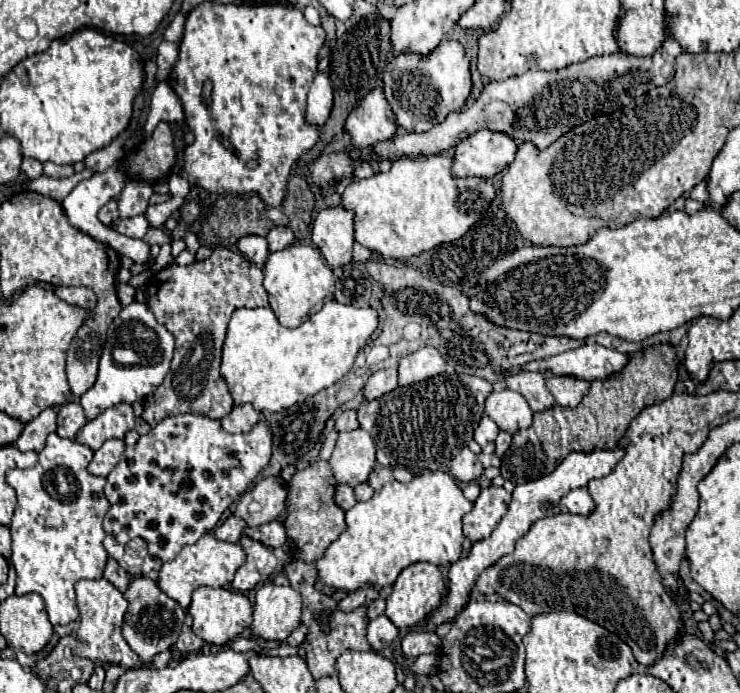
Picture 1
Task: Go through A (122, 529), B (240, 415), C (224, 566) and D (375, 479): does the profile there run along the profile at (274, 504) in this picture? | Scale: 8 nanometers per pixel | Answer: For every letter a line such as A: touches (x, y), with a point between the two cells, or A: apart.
A: touches (244, 492)
B: apart
C: apart
D: apart

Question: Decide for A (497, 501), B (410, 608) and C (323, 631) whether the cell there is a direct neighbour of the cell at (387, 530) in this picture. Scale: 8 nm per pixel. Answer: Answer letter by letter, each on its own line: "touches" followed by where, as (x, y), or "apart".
A: touches (462, 522)
B: touches (416, 562)
C: touches (315, 570)

